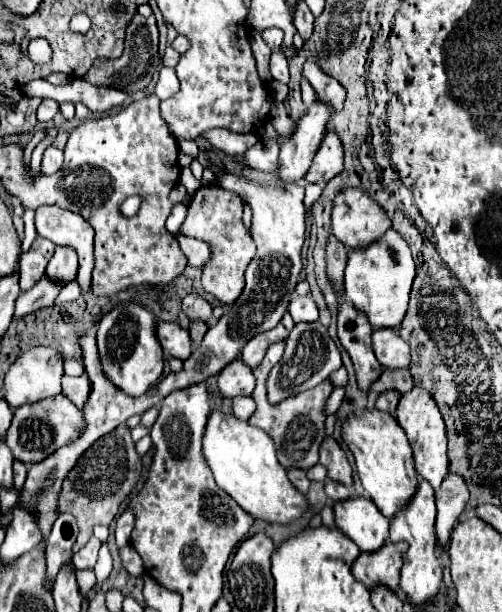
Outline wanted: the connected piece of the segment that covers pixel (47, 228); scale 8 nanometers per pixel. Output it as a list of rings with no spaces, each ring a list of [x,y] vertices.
[[[40,206],[36,210],[36,230],[42,238],[58,244],[72,244],[72,248],[76,248],[80,258],[76,280],[80,282],[82,292],[88,292],[94,268],[94,230],[88,220],[58,206]]]

